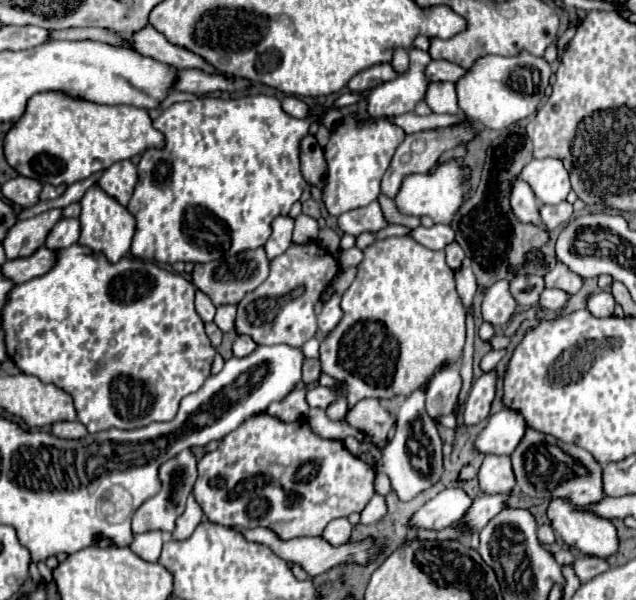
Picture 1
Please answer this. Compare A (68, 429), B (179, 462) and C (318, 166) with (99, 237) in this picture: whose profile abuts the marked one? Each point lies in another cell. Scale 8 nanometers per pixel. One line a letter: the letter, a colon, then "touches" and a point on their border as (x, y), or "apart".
A: apart
B: apart
C: apart

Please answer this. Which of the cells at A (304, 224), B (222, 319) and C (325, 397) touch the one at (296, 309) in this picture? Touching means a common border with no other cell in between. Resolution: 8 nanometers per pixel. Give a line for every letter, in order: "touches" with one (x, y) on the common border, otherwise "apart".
A: touches (304, 243)
B: touches (236, 317)
C: apart

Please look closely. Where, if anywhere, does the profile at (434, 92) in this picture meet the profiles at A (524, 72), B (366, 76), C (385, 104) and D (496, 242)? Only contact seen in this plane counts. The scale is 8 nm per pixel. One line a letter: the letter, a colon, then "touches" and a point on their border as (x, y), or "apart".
A: touches (456, 97)
B: apart
C: touches (425, 90)
D: apart

